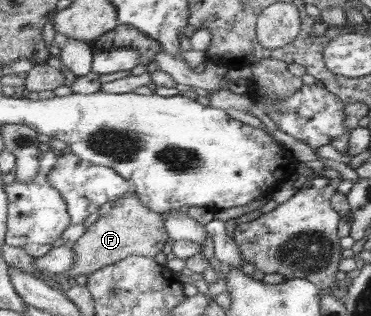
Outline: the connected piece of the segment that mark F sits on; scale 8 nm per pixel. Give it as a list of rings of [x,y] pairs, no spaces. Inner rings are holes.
[[[135,192],[128,193],[124,198],[118,198],[111,206],[109,213],[100,217],[78,242],[70,246],[76,254],[76,265],[64,276],[66,278],[90,276],[130,256],[146,256],[154,259],[156,254],[162,253],[168,238],[165,221],[161,214],[144,206]]]

